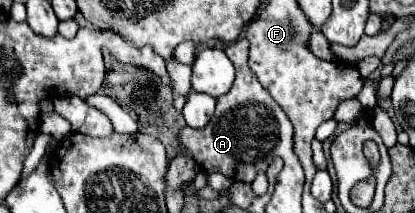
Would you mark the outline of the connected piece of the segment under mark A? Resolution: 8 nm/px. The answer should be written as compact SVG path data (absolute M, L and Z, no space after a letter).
M238 38L232 44L228 44L226 56L232 60L236 68L234 86L230 88L230 92L218 98L216 112L204 128L196 130L186 126L176 134L176 138L180 150L190 154L200 164L202 170L220 172L236 182L250 184L256 178L256 174L264 172L274 158L282 158L282 150L290 146L292 124L286 112L278 106L270 92L262 88L262 84L254 78L254 72L248 68L246 38Z

